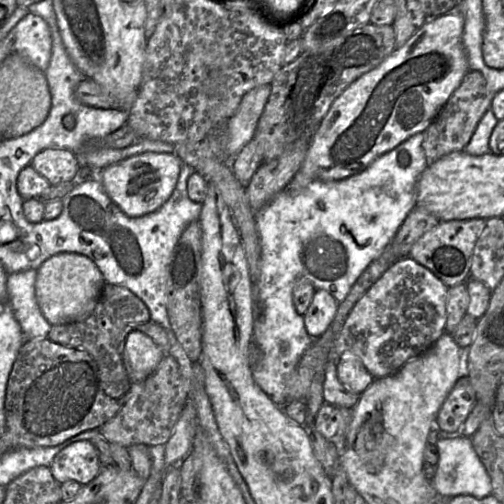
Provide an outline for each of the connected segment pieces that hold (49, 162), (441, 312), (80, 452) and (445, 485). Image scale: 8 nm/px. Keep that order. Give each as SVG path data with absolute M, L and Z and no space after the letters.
M48 148L39 152L32 167L51 185L72 181L79 171L78 157L64 148Z
M410 256L398 259L350 311L334 343L332 360L335 360L337 365L337 360L343 353L351 352L360 358L374 379L395 374L407 362L426 352L445 332L448 289L430 270Z
M81 440L62 449L54 457L49 468L60 484L76 481L84 486L98 475L101 464L92 442Z
M460 434L459 437L454 438L439 438L435 445L439 451L439 460L432 485L437 494L445 498L453 498L458 495L484 498L492 494L490 477L474 450L472 437Z

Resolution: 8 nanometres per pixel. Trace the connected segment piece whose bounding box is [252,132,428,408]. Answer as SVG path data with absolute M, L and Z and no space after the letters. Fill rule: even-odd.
M423 132L412 135L392 150L378 157L360 173L345 179L336 181L312 180L306 179L302 175L296 173L285 189L278 193L268 204L256 213L256 226L261 242L261 271L259 278L256 279L253 285L253 342L261 349L262 357L252 366L252 374L255 383L276 405L283 408L289 402L286 393L287 382L295 371L303 354L313 343L313 338L308 334L305 328L304 318L302 315L298 314L293 303L293 287L296 280L300 277L305 277L312 283L316 290L325 290L331 294L339 304L343 302L360 275L384 252L406 217L416 207L417 182L422 172L428 166L422 146L423 139ZM401 153L406 153L409 156L409 163L407 166L401 166L399 163L399 155Z

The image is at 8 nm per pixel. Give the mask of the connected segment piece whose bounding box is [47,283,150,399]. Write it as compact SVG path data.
M105 283L97 305L89 317L82 321L54 325L47 338L60 345L89 353L97 363L104 393L118 399L130 390L132 383L123 358L118 352L116 338L127 326L148 321L150 321L149 309L140 298L126 287Z

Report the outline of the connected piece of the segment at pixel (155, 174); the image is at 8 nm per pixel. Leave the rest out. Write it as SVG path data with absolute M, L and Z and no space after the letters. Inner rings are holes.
M146 152L105 167L99 180L108 197L128 216L141 217L158 210L171 196L182 161L174 153Z

